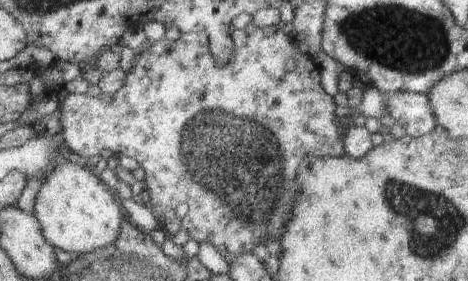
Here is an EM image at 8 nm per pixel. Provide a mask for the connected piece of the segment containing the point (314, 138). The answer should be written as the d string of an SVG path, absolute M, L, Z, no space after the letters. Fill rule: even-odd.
M250 22L244 28L237 29L232 27L230 34L232 35L236 52L232 61L225 66L220 66L212 56L210 37L206 31L182 34L176 40L167 40L163 37L161 40L141 44L133 50L136 55L134 66L127 72L127 79L123 89L120 89L117 93L102 93L98 96L92 96L89 93L69 94L61 103L60 111L57 115L62 125L59 137L68 146L70 151L85 157L93 157L93 155L98 156L105 149L110 149L115 155L126 155L136 160L146 173L146 190L152 199L151 207L158 217L164 217L163 229L167 234L171 237L177 231L183 229L196 242L211 243L228 264L236 258L237 254L251 252L255 245L259 245L259 243L264 244L267 237L271 236L275 239L281 237L281 227L283 227L283 223L287 219L291 201L293 201L295 191L297 191L295 169L297 169L297 165L304 157L339 157L343 156L344 152L344 149L341 149L341 139L339 139L339 131L337 131L335 117L333 117L335 105L333 105L329 94L321 93L321 97L319 97L319 115L317 115L317 75L320 75L320 73L312 62L311 56L299 52L299 48L295 45L291 35L285 34L281 28L277 28L275 25L259 28L253 22ZM286 61L293 61L295 63L292 71L285 71L284 65ZM181 203L188 205L188 212L183 218L177 217L177 213L175 213L175 209Z

